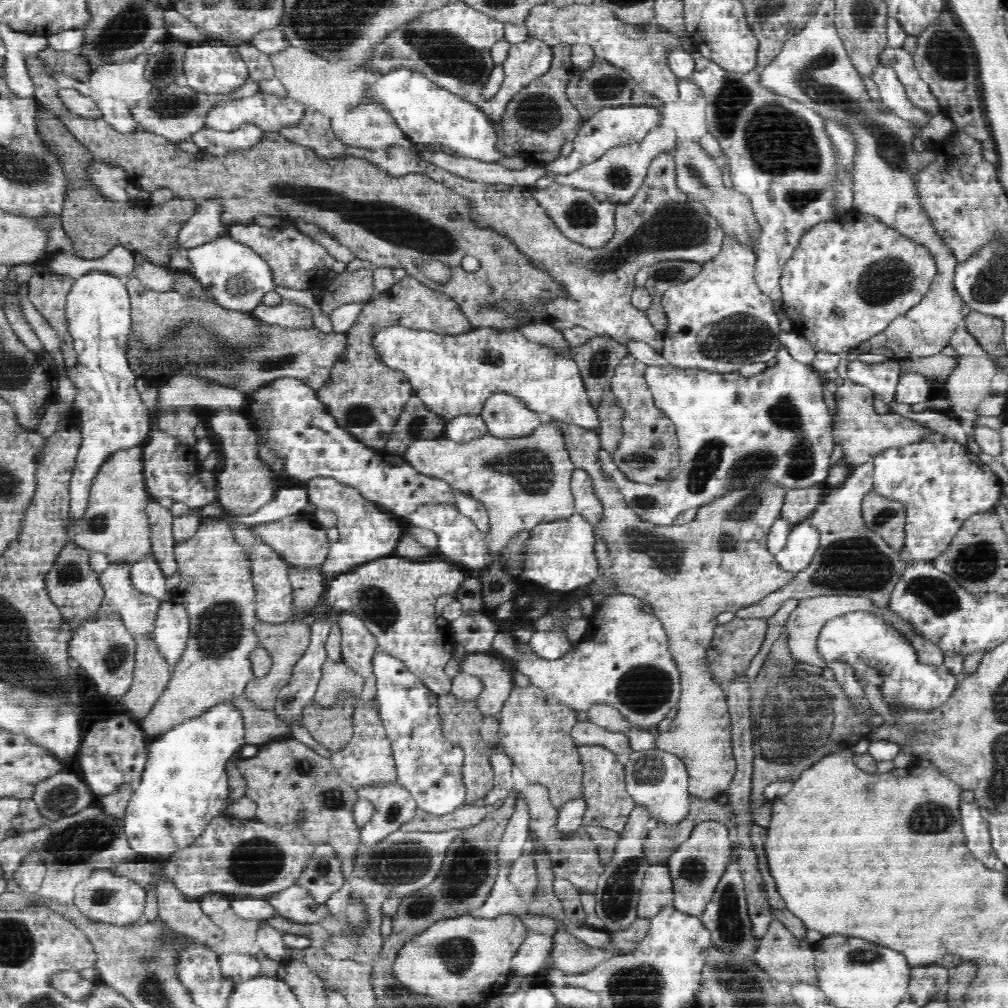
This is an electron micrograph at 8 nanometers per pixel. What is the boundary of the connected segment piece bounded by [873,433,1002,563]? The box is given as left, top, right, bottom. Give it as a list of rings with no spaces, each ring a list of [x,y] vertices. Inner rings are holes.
[[[940,433],[918,444],[883,450],[875,454],[873,462],[873,488],[901,500],[907,508],[906,542],[900,550],[905,563],[936,558],[970,514],[993,509],[1000,498],[1002,485],[990,466],[981,463],[968,446]]]

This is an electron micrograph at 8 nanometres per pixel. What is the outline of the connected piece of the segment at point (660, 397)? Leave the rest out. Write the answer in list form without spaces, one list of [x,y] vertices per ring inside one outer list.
[[[781,342],[775,357],[777,358],[777,363],[774,366],[764,369],[764,372],[753,377],[745,377],[739,371],[722,374],[719,372],[705,371],[699,368],[682,368],[674,365],[667,367],[646,366],[643,377],[652,391],[656,405],[671,418],[672,423],[676,426],[675,432],[679,443],[678,466],[673,469],[673,472],[667,479],[650,485],[644,482],[636,482],[626,477],[624,472],[618,469],[618,465],[613,462],[613,458],[609,456],[606,451],[602,451],[600,457],[600,461],[604,463],[604,473],[606,473],[608,477],[614,479],[614,482],[620,487],[624,495],[624,500],[632,507],[632,510],[638,513],[638,516],[654,524],[672,524],[674,518],[676,518],[676,515],[680,514],[680,512],[702,506],[702,504],[708,502],[710,498],[716,498],[716,496],[720,496],[720,494],[726,494],[728,490],[734,490],[734,488],[742,488],[744,484],[752,484],[752,482],[758,482],[758,480],[775,480],[787,486],[788,489],[806,488],[806,486],[810,486],[810,484],[823,482],[828,477],[830,468],[832,467],[832,460],[830,459],[832,458],[832,449],[836,443],[836,434],[834,417],[830,414],[830,410],[827,408],[826,402],[824,402],[825,379],[822,377],[822,373],[814,370],[811,365],[796,360],[791,355],[791,350],[788,350],[788,347],[785,344],[781,344]]]

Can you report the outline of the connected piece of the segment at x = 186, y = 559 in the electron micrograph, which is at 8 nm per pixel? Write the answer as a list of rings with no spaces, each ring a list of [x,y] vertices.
[[[221,517],[204,519],[194,537],[175,545],[174,556],[180,573],[180,584],[177,587],[180,594],[178,600],[173,603],[182,604],[189,614],[189,636],[180,658],[174,662],[172,677],[158,694],[148,714],[140,720],[147,735],[147,744],[150,744],[155,736],[164,734],[183,720],[202,714],[208,706],[214,706],[218,702],[231,703],[232,698],[243,694],[248,682],[256,678],[251,665],[251,654],[260,646],[259,638],[253,629],[258,621],[255,615],[254,584],[250,580],[246,557],[234,541],[228,523]]]

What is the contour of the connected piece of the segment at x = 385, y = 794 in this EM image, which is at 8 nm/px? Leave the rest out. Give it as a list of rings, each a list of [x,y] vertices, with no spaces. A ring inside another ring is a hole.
[[[399,783],[363,788],[357,790],[357,793],[369,798],[374,803],[375,811],[372,820],[361,826],[355,859],[359,859],[362,851],[369,851],[403,824],[410,822],[418,809],[412,795]]]

